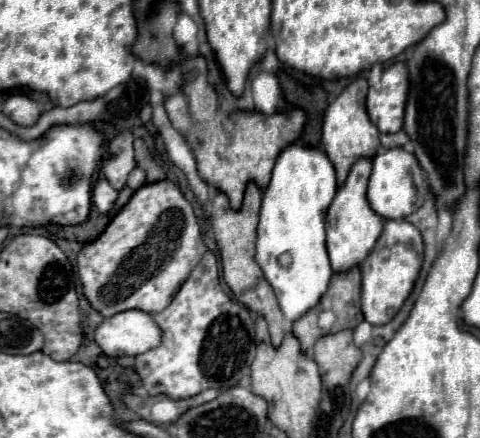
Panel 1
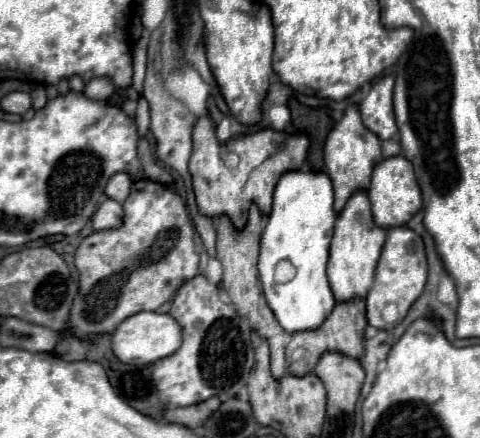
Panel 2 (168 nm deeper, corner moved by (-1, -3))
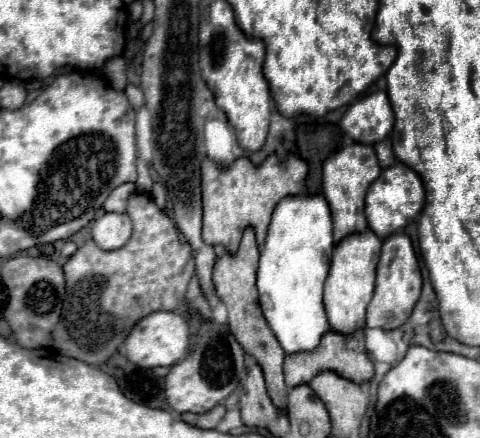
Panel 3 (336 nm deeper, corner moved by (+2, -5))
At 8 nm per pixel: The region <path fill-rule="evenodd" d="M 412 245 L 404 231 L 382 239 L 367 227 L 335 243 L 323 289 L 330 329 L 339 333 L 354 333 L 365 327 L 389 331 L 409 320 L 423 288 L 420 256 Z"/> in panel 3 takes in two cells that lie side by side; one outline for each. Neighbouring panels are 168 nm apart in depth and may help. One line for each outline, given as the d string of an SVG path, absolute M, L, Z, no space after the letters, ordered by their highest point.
M367 227L363 232L343 236L335 243L328 276L323 289L323 303L330 329L339 333L354 333L365 329L367 306L372 300L383 239Z
M404 231L383 239L374 292L367 306L365 327L389 331L400 328L409 320L423 288L420 256L415 253L412 245L409 235L406 235Z

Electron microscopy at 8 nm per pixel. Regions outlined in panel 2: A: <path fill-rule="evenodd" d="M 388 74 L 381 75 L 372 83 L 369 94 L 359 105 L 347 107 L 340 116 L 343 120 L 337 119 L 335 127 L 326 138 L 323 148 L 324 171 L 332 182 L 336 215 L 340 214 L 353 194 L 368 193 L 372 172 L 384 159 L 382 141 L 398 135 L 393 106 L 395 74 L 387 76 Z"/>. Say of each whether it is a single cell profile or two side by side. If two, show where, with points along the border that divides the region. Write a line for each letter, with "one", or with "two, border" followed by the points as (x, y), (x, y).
A: two, border (358, 105), (360, 120), (381, 141)

